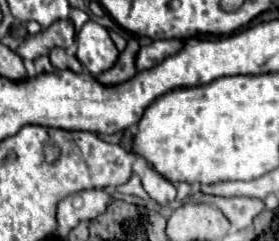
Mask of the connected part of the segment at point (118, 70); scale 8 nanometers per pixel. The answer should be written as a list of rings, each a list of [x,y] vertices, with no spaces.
[[[131,38],[127,42],[127,48],[119,54],[117,64],[111,70],[95,76],[97,82],[101,82],[103,86],[117,86],[117,84],[123,84],[129,78],[133,78],[137,74],[137,70],[135,70],[135,54],[137,54],[137,50],[139,50],[139,44],[137,44],[135,38]]]

